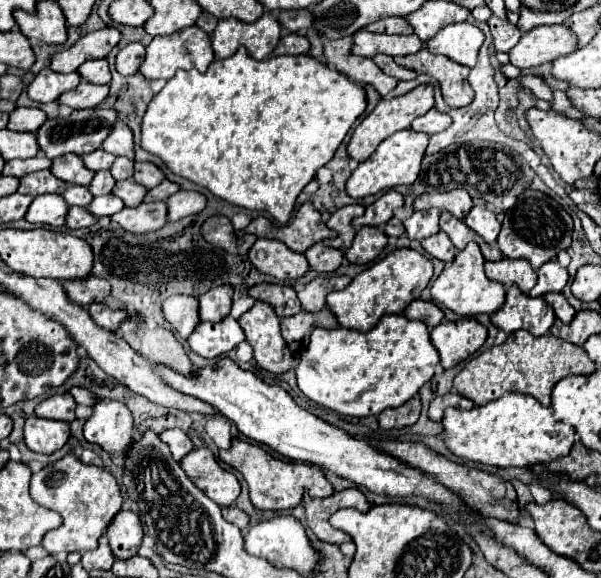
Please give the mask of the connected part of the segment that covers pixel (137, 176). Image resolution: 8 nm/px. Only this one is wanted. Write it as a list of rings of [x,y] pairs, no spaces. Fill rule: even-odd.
[[[136,162],[134,170],[136,170],[134,172],[134,180],[138,184],[146,186],[146,188],[154,188],[154,186],[158,186],[166,178],[164,172],[156,164],[152,164],[152,162]]]

